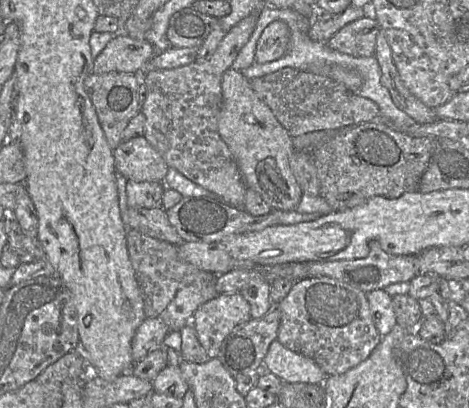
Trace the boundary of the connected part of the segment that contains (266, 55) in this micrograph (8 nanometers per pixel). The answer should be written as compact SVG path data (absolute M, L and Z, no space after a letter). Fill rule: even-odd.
M283 21L270 23L257 42L255 63L264 64L281 58L286 54L289 43L289 26Z

